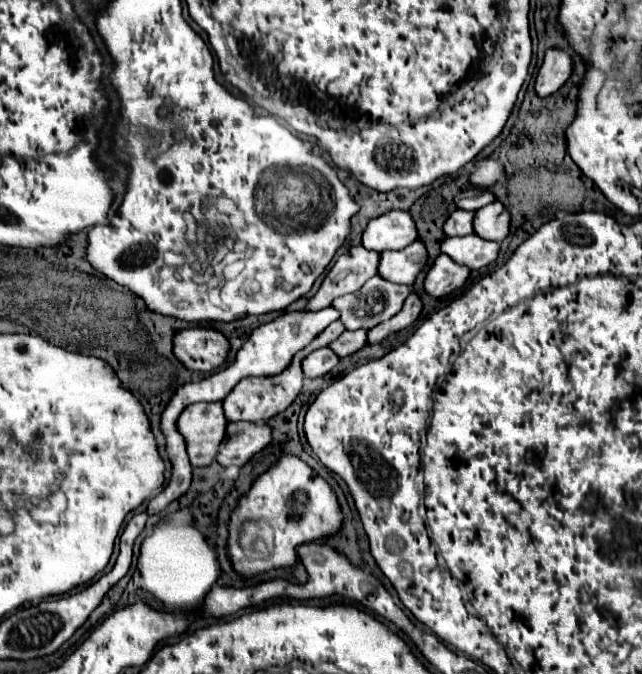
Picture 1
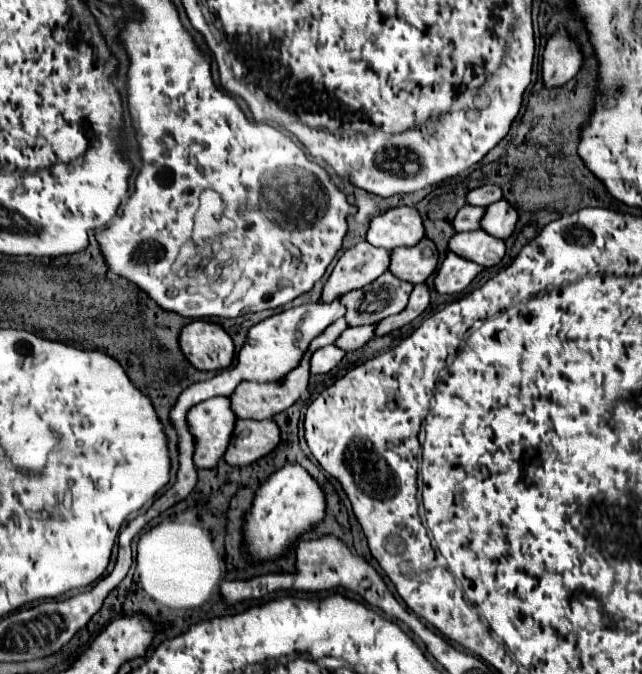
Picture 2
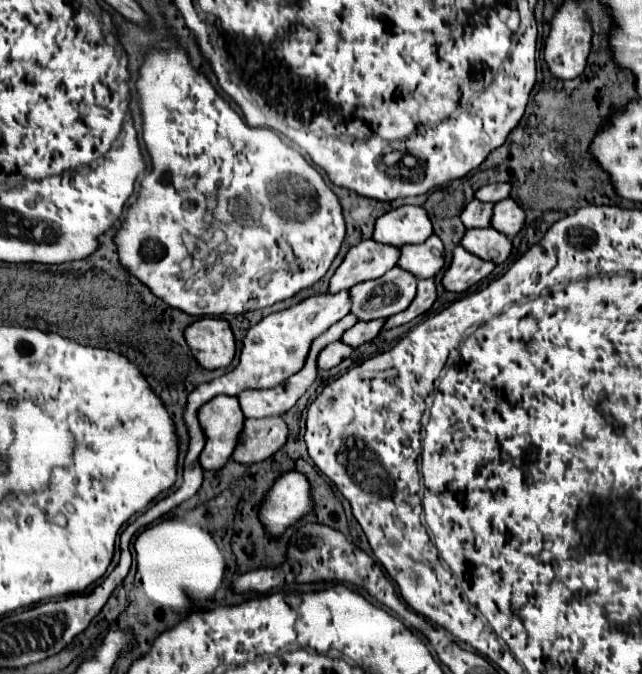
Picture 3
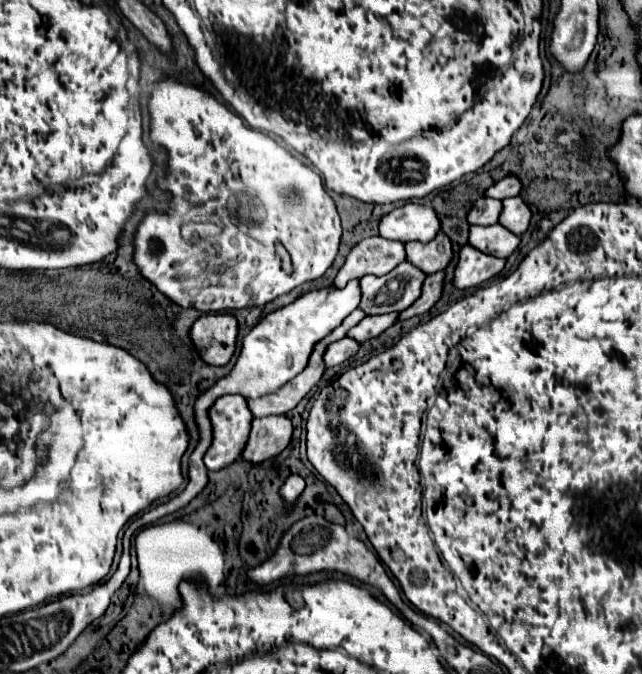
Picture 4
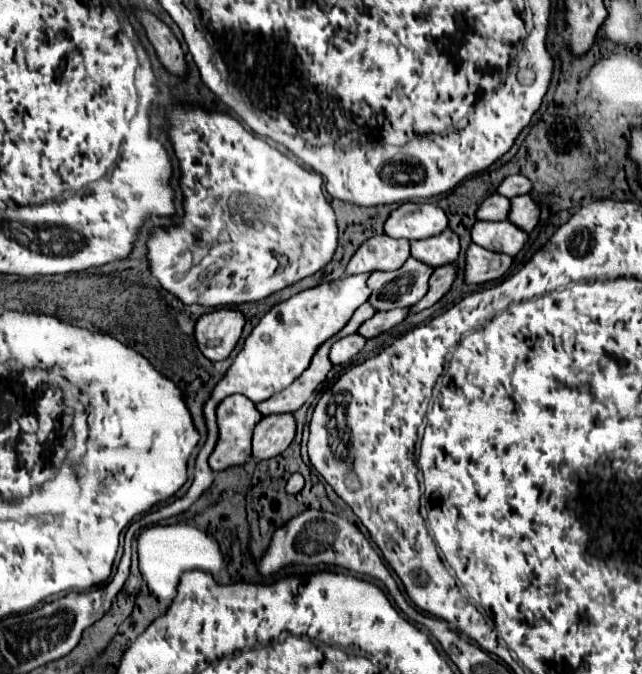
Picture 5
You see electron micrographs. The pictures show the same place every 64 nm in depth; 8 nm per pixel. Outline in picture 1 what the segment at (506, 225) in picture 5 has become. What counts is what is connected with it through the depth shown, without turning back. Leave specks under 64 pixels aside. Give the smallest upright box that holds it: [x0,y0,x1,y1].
[440,236,498,270]

